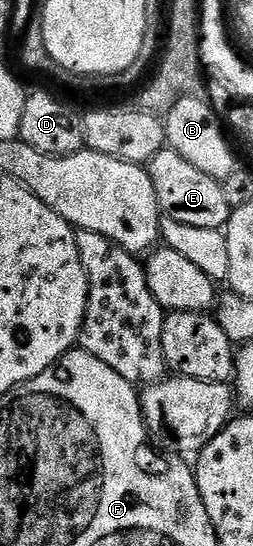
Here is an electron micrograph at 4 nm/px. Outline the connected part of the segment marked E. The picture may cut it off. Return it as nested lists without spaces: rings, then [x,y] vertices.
[[[169,148],[162,149],[155,158],[148,163],[148,171],[152,185],[156,190],[156,200],[159,202],[161,213],[172,220],[180,220],[180,224],[192,224],[192,228],[212,228],[222,230],[226,221],[230,219],[231,206],[225,200],[223,183],[212,176],[204,176],[200,168],[192,168],[184,156],[180,156]]]

